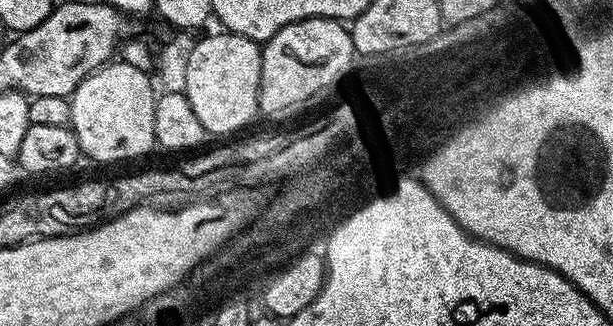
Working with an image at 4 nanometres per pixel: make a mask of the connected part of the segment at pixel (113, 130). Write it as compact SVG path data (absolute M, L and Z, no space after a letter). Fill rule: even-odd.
M110 63L101 69L96 69L91 75L87 75L79 83L79 87L74 91L71 98L71 128L77 141L81 145L82 154L87 158L90 157L93 161L129 161L133 157L133 153L145 153L149 149L149 145L154 144L153 136L155 135L155 103L157 97L155 93L149 90L150 74L141 73L137 68L131 67L124 63Z

